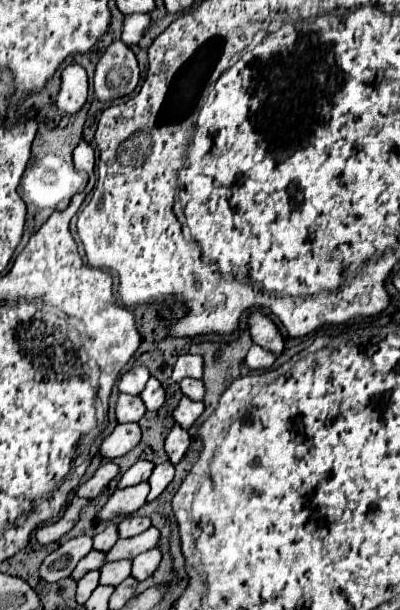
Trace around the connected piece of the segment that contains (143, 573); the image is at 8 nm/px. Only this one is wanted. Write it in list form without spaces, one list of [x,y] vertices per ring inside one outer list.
[[[153,548],[153,550],[147,550],[143,554],[139,554],[137,558],[133,558],[133,566],[131,566],[131,576],[139,582],[143,582],[145,578],[149,578],[155,568],[159,566],[161,562],[161,552],[159,548]]]

